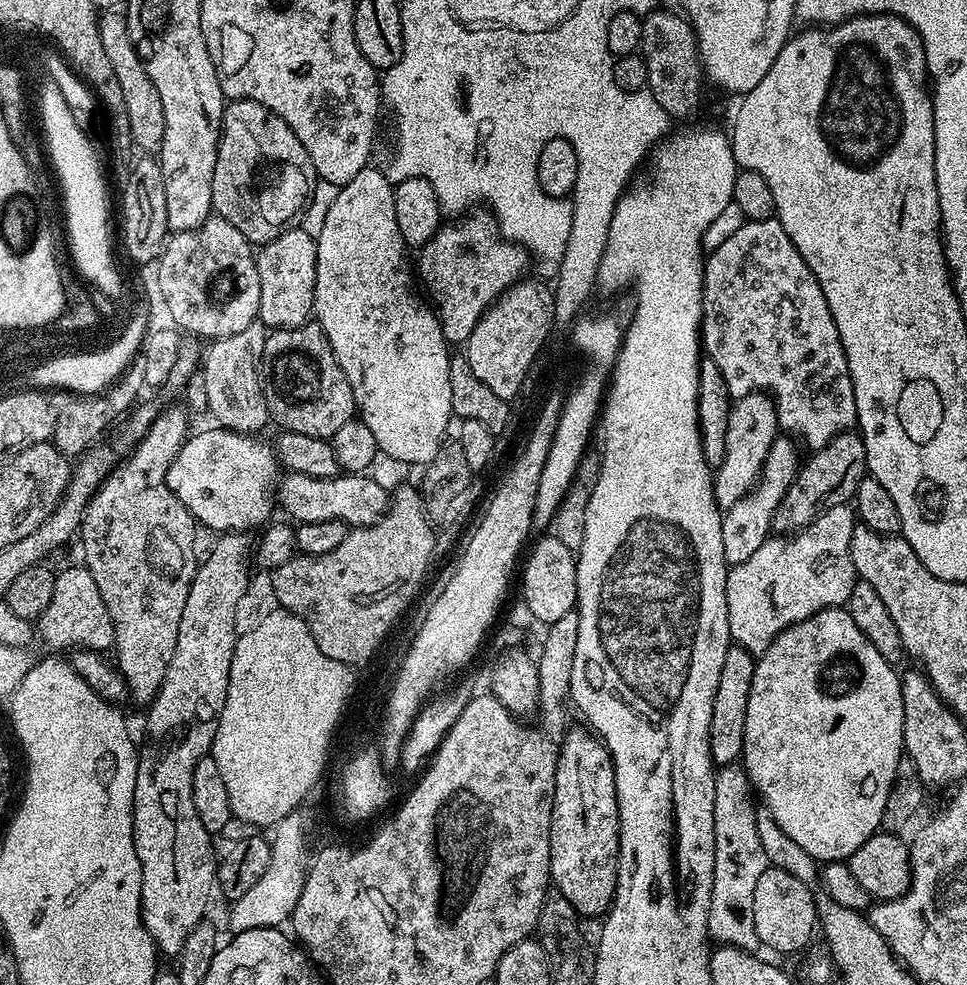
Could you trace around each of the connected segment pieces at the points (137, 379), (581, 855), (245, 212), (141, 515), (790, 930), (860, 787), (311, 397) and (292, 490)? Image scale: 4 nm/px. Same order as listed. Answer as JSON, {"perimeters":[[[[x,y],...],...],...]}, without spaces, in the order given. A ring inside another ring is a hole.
{"perimeters":[[[[136,358],[108,388],[96,395],[77,395],[72,391],[63,390],[53,391],[50,399],[56,414],[56,425],[52,430],[51,443],[55,444],[58,451],[63,452],[65,456],[79,457],[89,447],[90,442],[101,439],[100,435],[116,419],[119,421],[125,414],[133,411],[134,405],[137,403],[135,400],[139,398],[140,391],[145,391],[145,388],[145,367],[142,366],[139,358]]],[[[569,727],[565,731],[556,757],[550,826],[551,883],[580,917],[600,918],[612,907],[616,893],[620,815],[612,755],[599,736],[584,728]]],[[[234,100],[225,107],[220,123],[220,141],[214,162],[212,206],[215,215],[222,217],[238,230],[253,246],[269,244],[278,234],[293,227],[301,219],[315,190],[318,177],[306,154],[306,146],[298,142],[294,130],[278,114],[253,100]]],[[[180,408],[161,411],[146,435],[102,481],[86,506],[78,533],[78,541],[84,547],[83,567],[88,569],[94,582],[98,582],[98,594],[102,594],[102,602],[114,626],[114,664],[125,678],[131,702],[133,700],[141,706],[152,703],[162,686],[162,678],[166,678],[166,666],[170,666],[170,658],[174,658],[174,642],[178,642],[178,622],[182,622],[186,594],[190,594],[198,567],[195,552],[197,522],[166,482],[170,462],[180,453],[180,448],[190,435],[189,413]]],[[[769,866],[758,878],[753,895],[754,930],[761,945],[782,954],[800,951],[815,933],[816,900],[813,889],[784,870]]],[[[837,606],[823,608],[810,618],[806,618],[797,624],[791,624],[766,651],[759,653],[754,670],[754,682],[750,686],[750,702],[746,702],[746,738],[744,739],[744,754],[742,763],[748,781],[751,782],[755,795],[762,799],[763,807],[770,810],[774,822],[806,850],[818,862],[831,862],[833,860],[847,861],[849,856],[862,846],[871,836],[876,835],[882,822],[882,812],[886,807],[887,795],[890,794],[892,783],[896,778],[898,764],[905,755],[904,735],[902,734],[902,722],[904,711],[902,710],[902,690],[900,689],[901,677],[896,676],[897,669],[874,650],[870,638],[854,626],[854,618],[850,618],[847,607]]],[[[309,322],[297,328],[269,331],[266,346],[260,355],[260,371],[269,417],[275,423],[277,420],[283,431],[297,431],[298,434],[327,440],[338,434],[339,428],[357,415],[356,399],[350,390],[350,382],[346,382],[346,374],[342,374],[342,366],[338,366],[334,350],[320,324]]],[[[289,471],[278,484],[278,504],[285,508],[297,525],[340,520],[352,528],[365,528],[384,516],[390,503],[389,489],[384,489],[368,474],[339,474],[332,477],[311,477]]]]}

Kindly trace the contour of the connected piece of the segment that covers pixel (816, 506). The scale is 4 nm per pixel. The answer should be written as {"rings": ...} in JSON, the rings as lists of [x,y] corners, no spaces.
{"rings":[[[856,430],[838,434],[830,443],[822,448],[815,449],[809,456],[812,457],[809,460],[807,457],[806,462],[801,463],[794,482],[790,482],[790,490],[786,490],[786,498],[782,498],[782,502],[774,514],[772,519],[773,533],[791,534],[798,532],[800,529],[810,526],[810,522],[814,522],[814,518],[818,518],[826,510],[830,510],[839,504],[848,504],[855,497],[858,490],[858,482],[862,482],[862,478],[868,470],[864,437]]]}

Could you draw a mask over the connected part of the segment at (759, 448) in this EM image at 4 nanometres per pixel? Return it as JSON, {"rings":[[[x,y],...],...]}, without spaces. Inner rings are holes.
{"rings":[[[751,392],[739,397],[729,407],[724,457],[715,469],[712,482],[716,505],[720,509],[727,510],[734,506],[738,498],[742,498],[753,488],[766,462],[766,454],[770,454],[770,446],[776,441],[777,435],[776,403],[768,393]]]}

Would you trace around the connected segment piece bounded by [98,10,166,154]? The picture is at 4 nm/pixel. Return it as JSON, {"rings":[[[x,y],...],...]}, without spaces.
{"rings":[[[116,10],[101,11],[98,19],[102,47],[106,50],[106,58],[110,58],[114,78],[118,78],[118,86],[122,86],[122,102],[126,102],[126,118],[130,118],[132,143],[141,153],[159,153],[162,134],[166,130],[166,118],[162,118],[162,98],[158,98],[158,90],[154,90],[154,82],[150,82],[144,63],[136,53],[136,44],[128,33],[128,21]]]}

